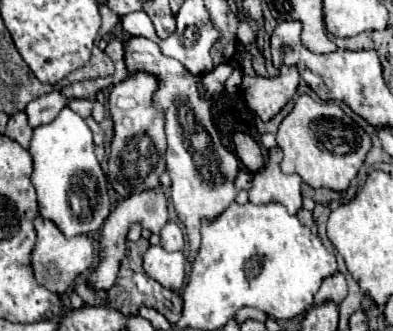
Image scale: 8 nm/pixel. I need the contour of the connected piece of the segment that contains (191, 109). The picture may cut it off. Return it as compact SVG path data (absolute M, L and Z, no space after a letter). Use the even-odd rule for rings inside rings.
M130 38L126 42L126 66L130 72L150 72L162 82L158 94L154 94L154 106L166 112L166 170L172 178L172 204L178 212L178 218L186 226L188 248L190 252L196 252L200 246L202 218L218 218L236 200L238 194L234 186L234 180L238 176L238 158L222 146L218 130L214 128L210 116L210 98L212 94L224 90L224 84L234 68L230 64L218 64L212 72L204 76L194 76L178 60L164 56L156 42L146 38ZM198 82L206 86L204 96L198 94Z

